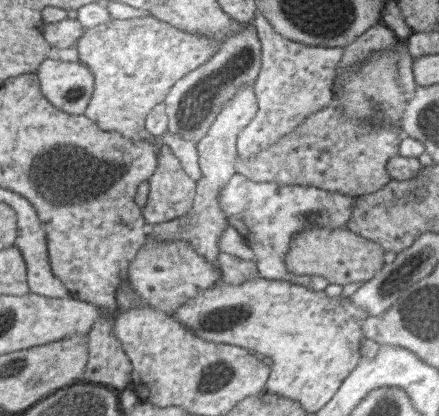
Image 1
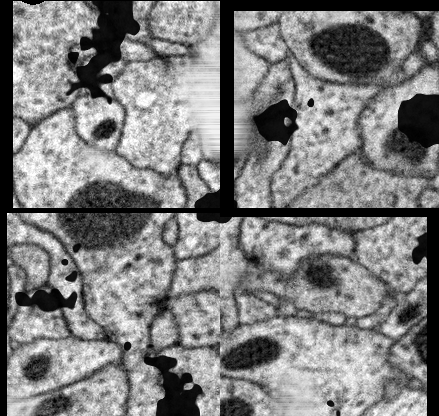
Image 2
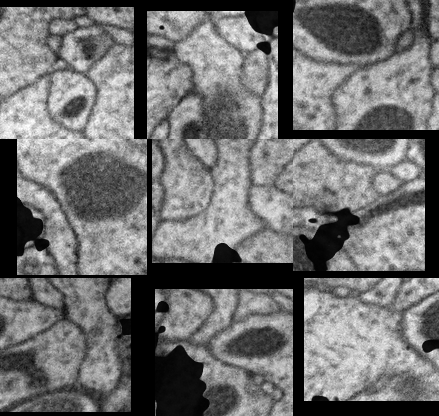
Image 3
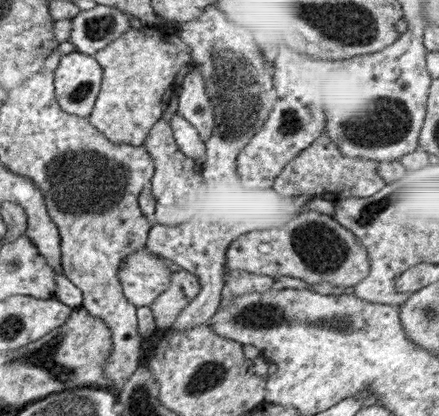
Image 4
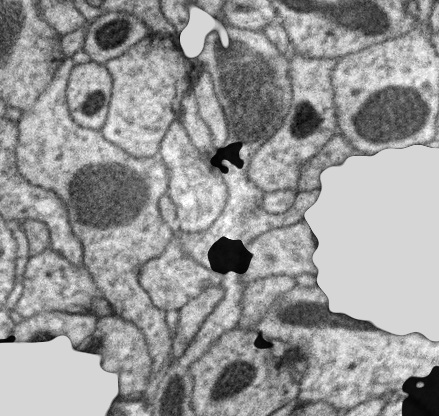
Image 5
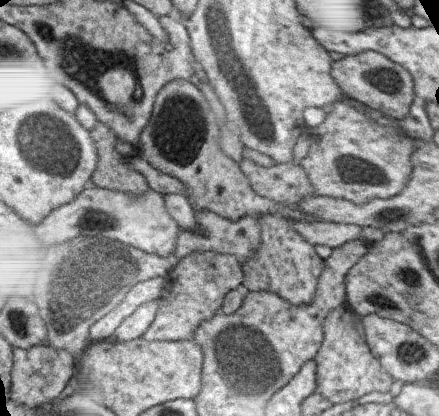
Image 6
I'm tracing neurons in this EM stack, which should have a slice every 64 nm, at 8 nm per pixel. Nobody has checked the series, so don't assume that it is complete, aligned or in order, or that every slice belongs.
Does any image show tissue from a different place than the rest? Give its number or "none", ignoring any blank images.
none

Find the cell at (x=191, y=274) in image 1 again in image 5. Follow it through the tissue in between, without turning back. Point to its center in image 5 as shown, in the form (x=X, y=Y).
(x=190, y=317)

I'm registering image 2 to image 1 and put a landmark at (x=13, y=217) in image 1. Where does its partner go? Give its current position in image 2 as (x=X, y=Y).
(x=42, y=258)

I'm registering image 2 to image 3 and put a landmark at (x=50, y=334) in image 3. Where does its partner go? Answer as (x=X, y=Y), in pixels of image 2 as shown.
(x=99, y=371)

